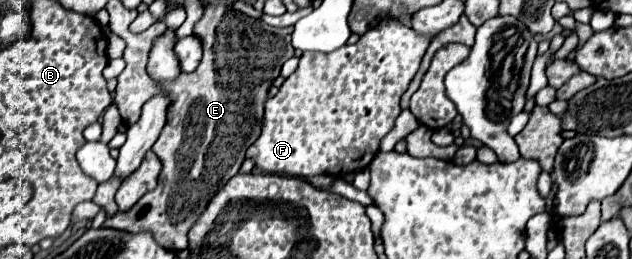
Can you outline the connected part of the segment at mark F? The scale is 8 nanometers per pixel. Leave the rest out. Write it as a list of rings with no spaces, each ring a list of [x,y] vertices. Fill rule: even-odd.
[[[383,18],[377,26],[369,28],[357,44],[345,44],[329,54],[303,54],[299,68],[283,82],[279,92],[265,102],[261,134],[257,142],[249,146],[247,158],[255,162],[257,170],[289,176],[347,176],[367,168],[381,140],[395,128],[395,118],[401,112],[401,96],[417,74],[427,46],[429,40],[417,36],[401,20]]]

